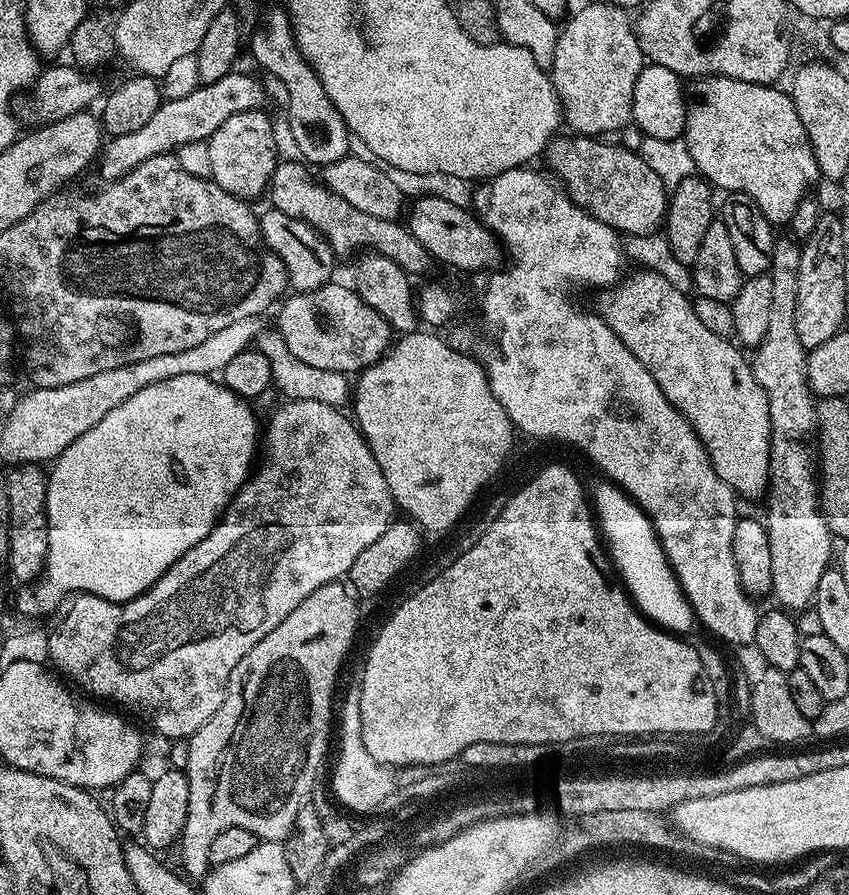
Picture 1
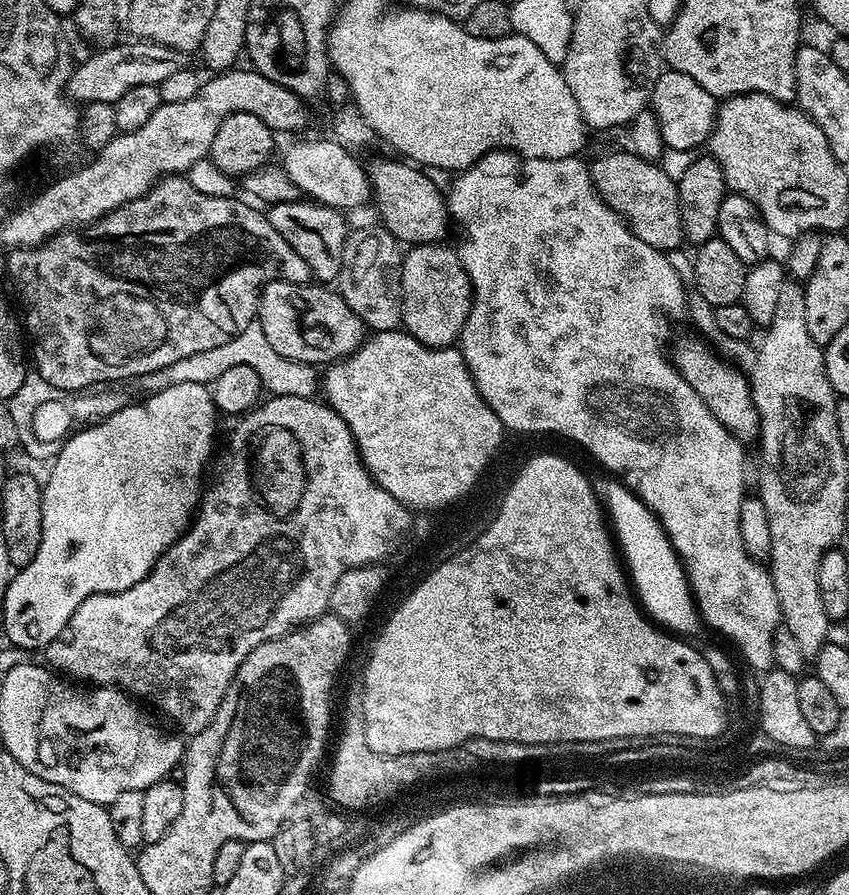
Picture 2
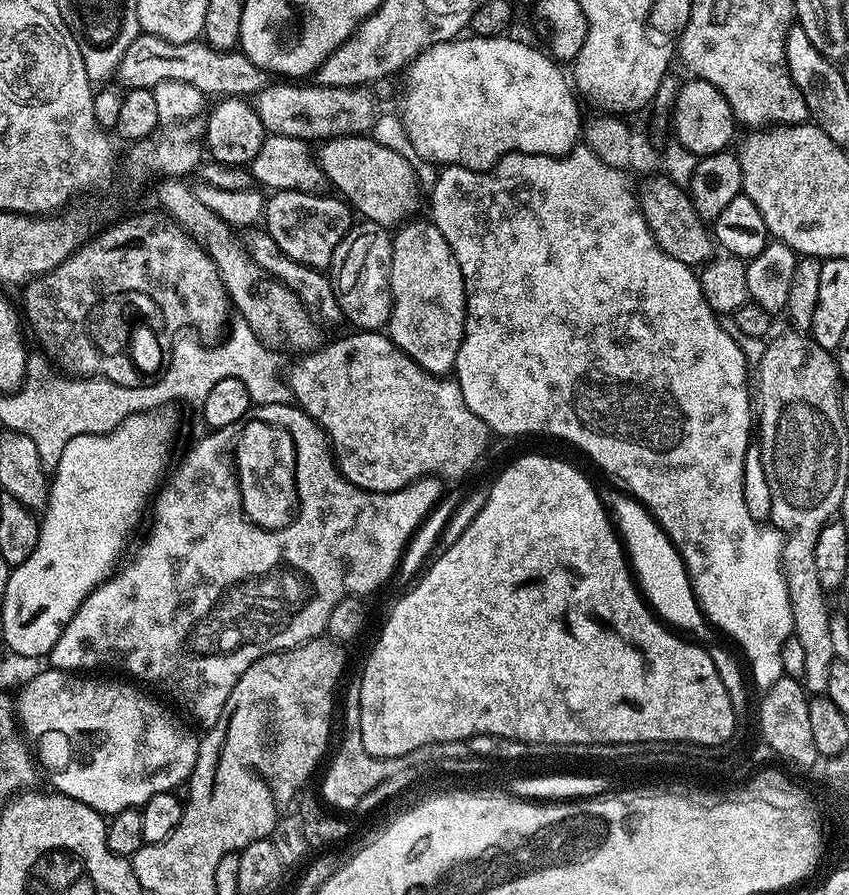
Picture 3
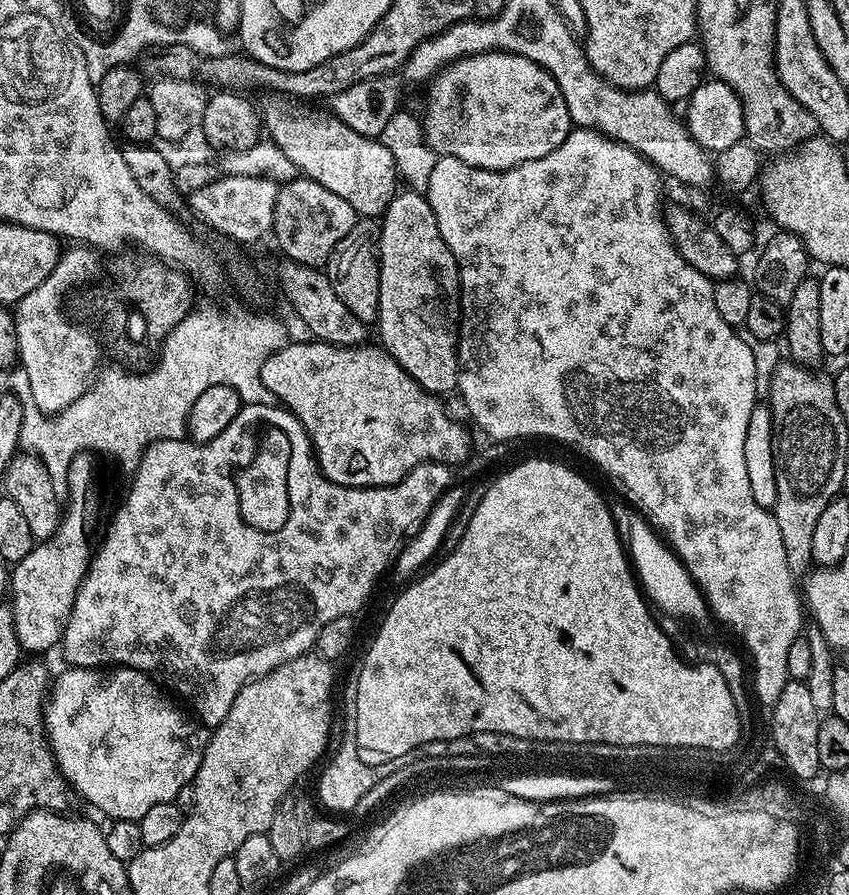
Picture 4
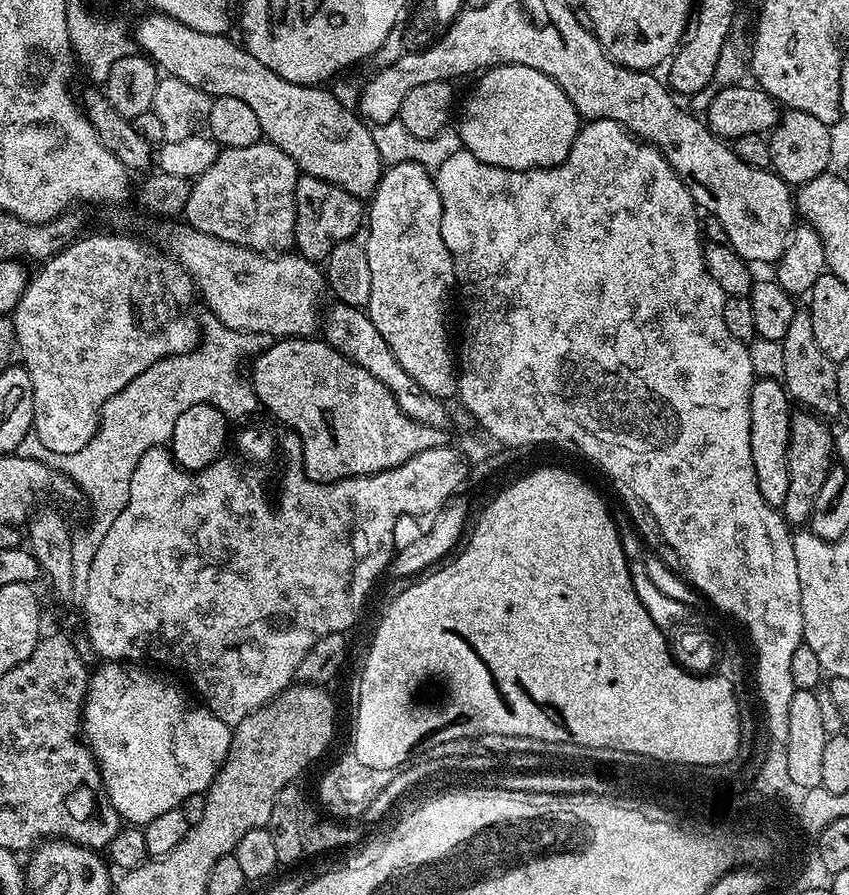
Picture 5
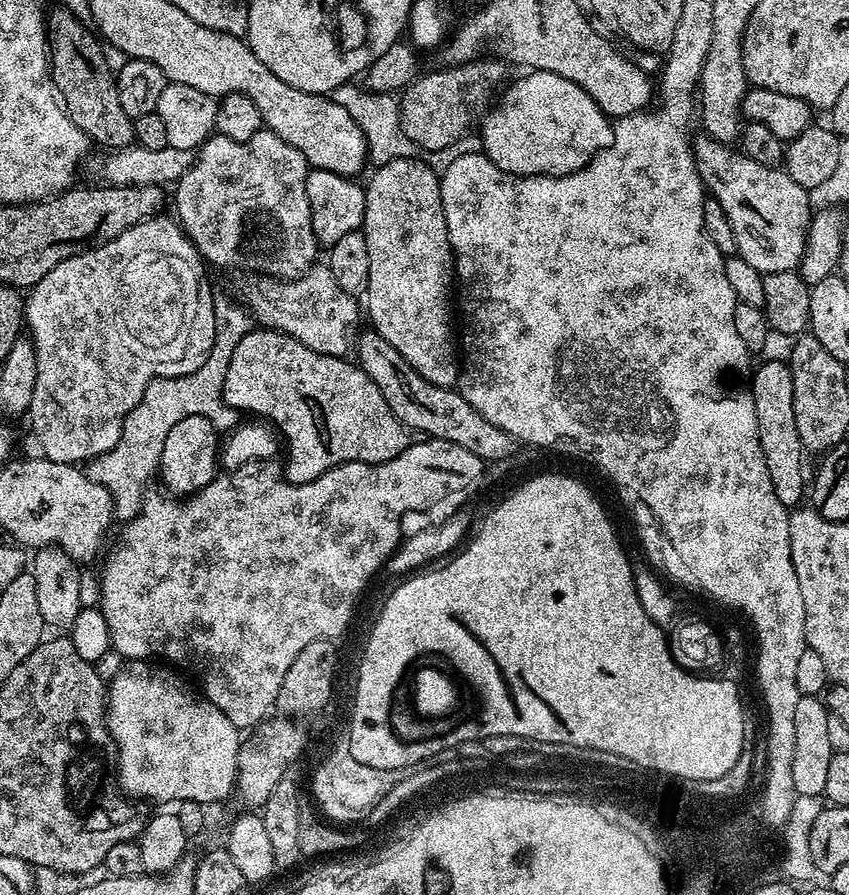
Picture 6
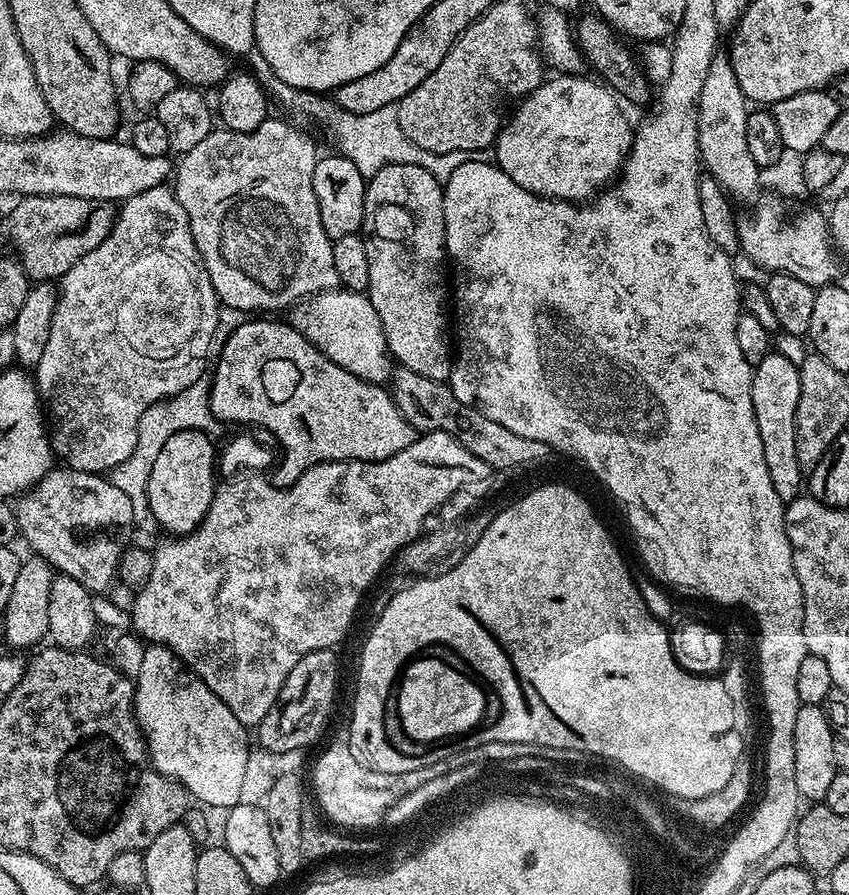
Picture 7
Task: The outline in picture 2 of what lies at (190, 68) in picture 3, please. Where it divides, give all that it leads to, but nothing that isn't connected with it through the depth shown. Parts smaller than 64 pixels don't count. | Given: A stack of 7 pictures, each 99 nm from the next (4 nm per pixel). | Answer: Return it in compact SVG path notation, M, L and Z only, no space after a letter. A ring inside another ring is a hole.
M139 38L131 41L133 44L115 42L93 51L88 59L77 63L71 74L68 75L67 95L73 101L81 105L94 102L106 102L115 104L126 90L134 90L134 86L146 86L147 84L159 85L170 74L185 67L185 53L174 50L170 46L155 44L152 40Z

